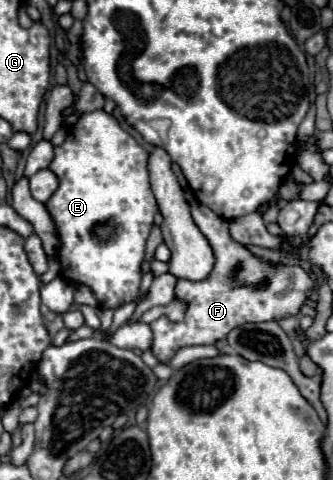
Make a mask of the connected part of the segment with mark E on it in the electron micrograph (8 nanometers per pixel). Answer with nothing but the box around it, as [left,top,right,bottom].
[45,110,159,308]

